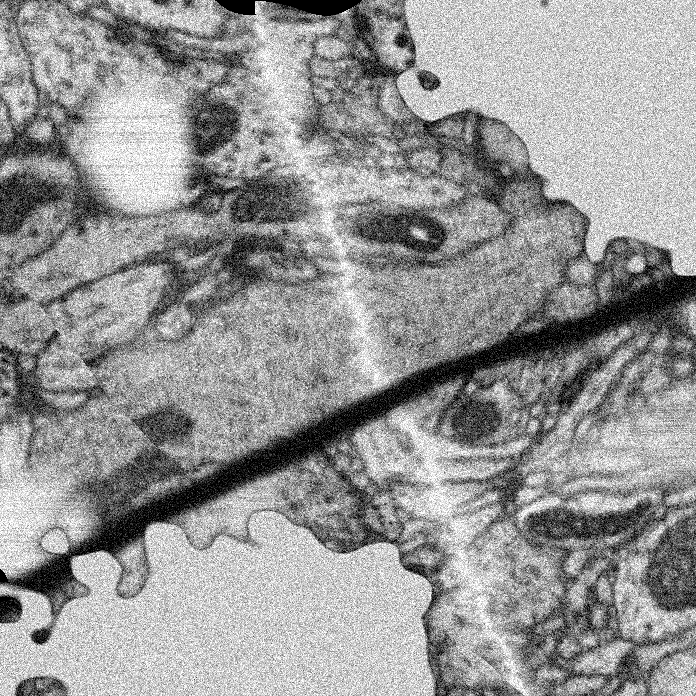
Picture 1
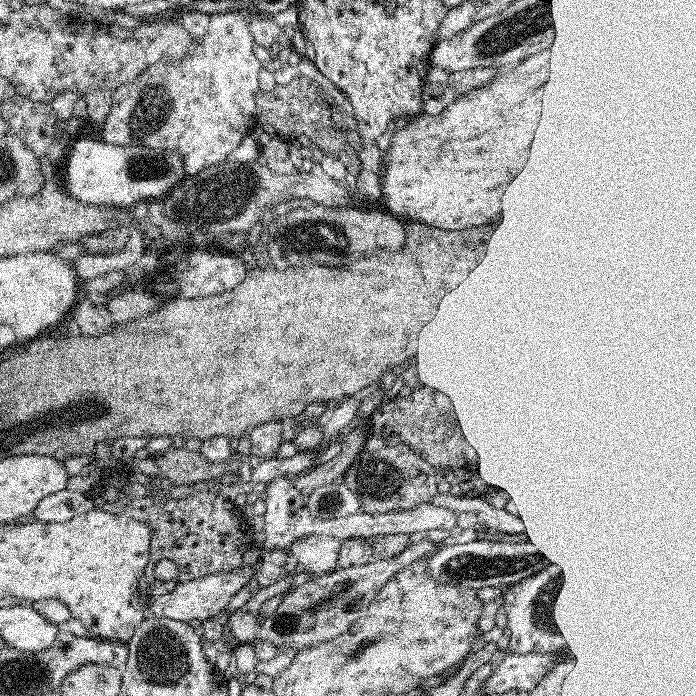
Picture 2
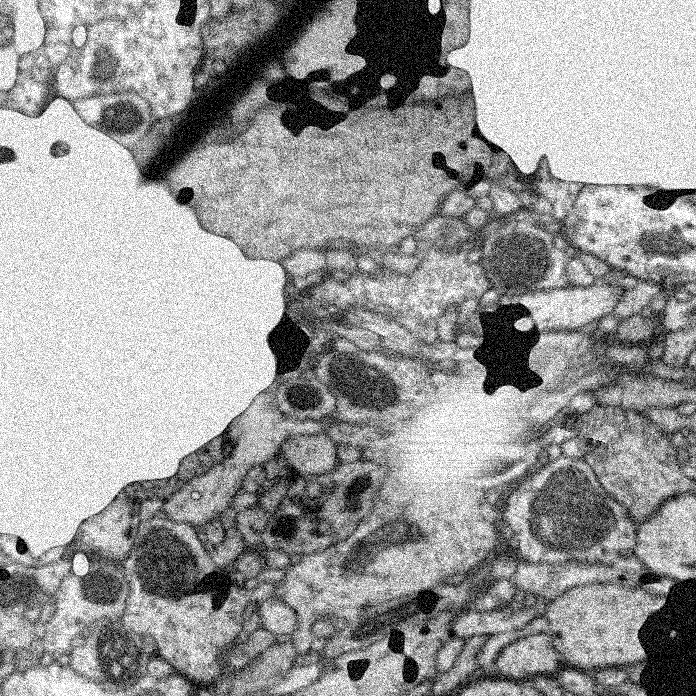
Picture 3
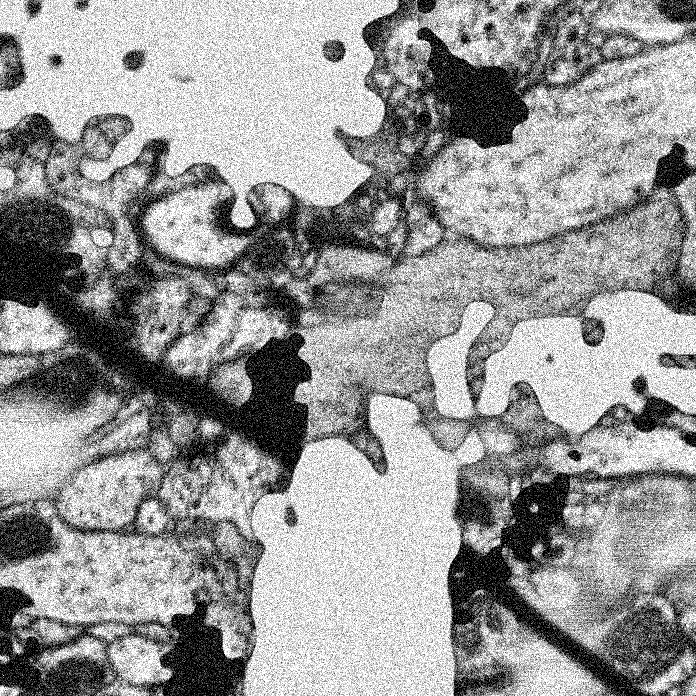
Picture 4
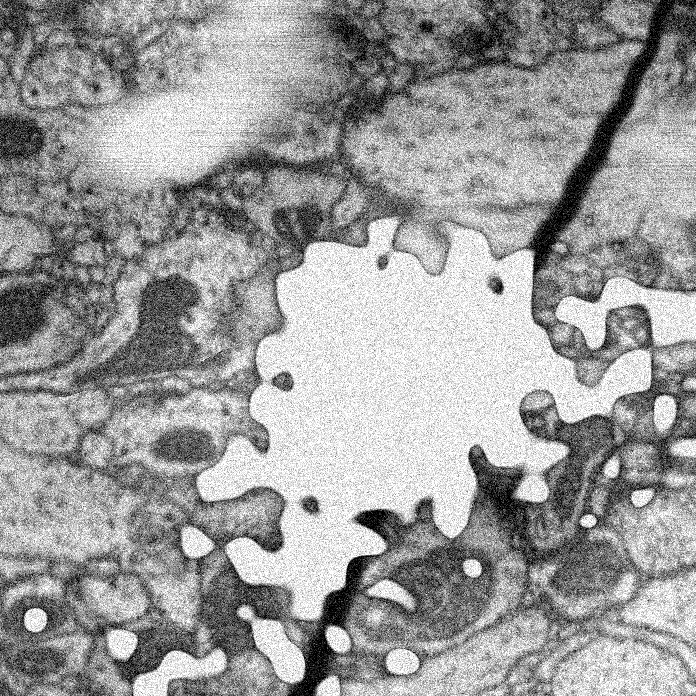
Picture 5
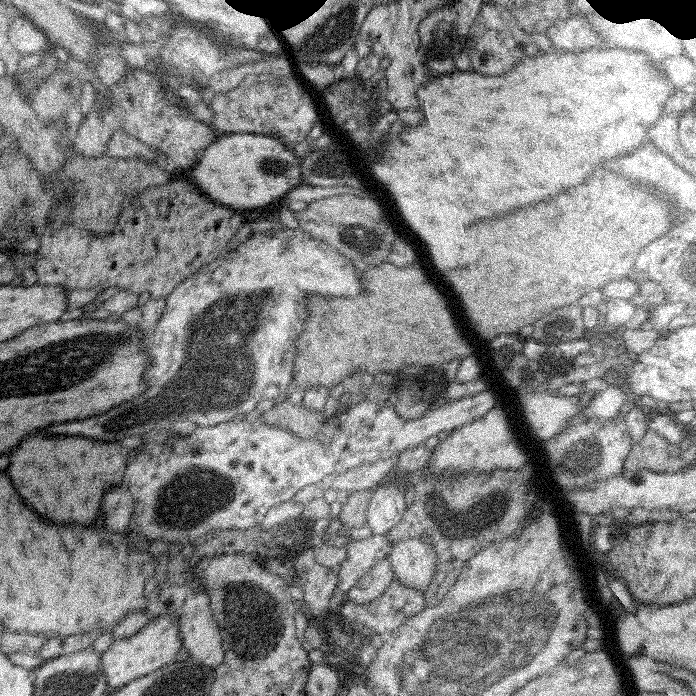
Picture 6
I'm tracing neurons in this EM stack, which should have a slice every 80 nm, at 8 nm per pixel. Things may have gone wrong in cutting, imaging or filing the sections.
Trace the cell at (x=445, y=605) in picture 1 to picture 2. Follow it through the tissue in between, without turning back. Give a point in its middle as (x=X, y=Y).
(x=419, y=630)

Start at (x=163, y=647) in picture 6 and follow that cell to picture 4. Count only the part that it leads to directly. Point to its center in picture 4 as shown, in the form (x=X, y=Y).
(x=140, y=662)

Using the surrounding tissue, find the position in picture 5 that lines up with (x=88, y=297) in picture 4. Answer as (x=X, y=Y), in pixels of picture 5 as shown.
(x=70, y=186)

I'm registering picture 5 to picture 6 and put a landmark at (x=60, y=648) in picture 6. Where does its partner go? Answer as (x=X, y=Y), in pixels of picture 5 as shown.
(x=35, y=567)

